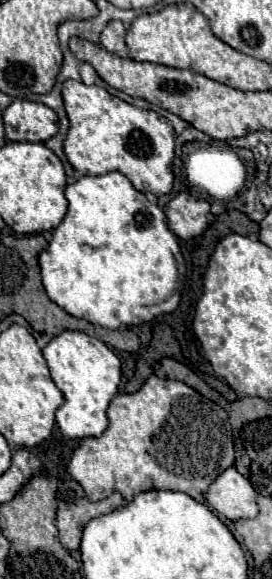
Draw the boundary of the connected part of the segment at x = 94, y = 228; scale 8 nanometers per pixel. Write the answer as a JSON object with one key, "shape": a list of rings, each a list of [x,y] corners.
{"shape":[[[119,171],[105,175],[85,175],[79,181],[65,187],[65,197],[69,201],[67,215],[53,229],[47,251],[39,255],[43,287],[53,303],[73,317],[87,319],[93,325],[105,329],[117,329],[121,317],[115,317],[119,309],[128,309],[128,325],[135,326],[149,322],[159,315],[169,314],[157,310],[156,303],[167,299],[177,283],[177,265],[171,249],[179,249],[177,237],[165,225],[165,213],[155,203],[149,203],[141,191],[137,191],[131,181]]]}

